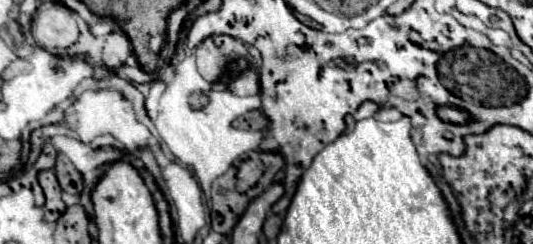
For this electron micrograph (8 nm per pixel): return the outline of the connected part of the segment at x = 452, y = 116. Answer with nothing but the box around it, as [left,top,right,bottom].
[438,108,468,124]

